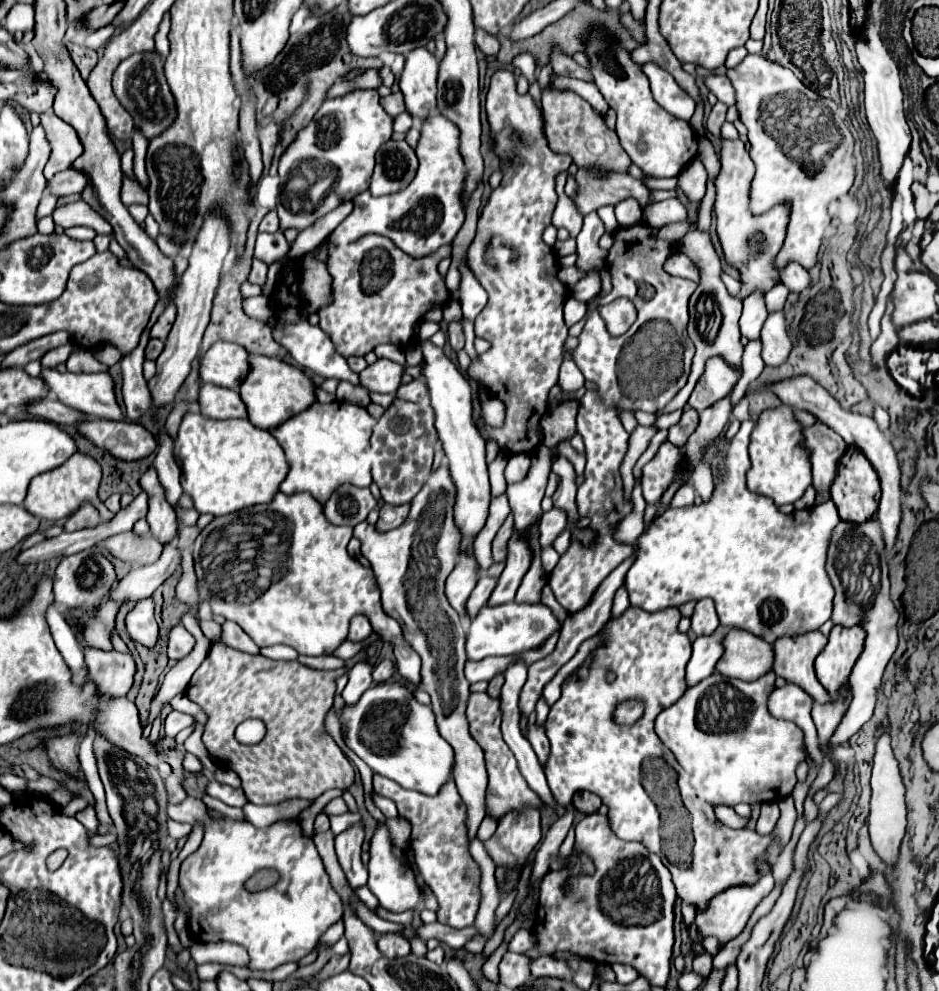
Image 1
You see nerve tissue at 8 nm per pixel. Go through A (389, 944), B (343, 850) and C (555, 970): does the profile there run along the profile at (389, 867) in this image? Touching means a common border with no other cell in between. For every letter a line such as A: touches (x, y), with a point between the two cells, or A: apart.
A: apart
B: touches (368, 875)
C: apart

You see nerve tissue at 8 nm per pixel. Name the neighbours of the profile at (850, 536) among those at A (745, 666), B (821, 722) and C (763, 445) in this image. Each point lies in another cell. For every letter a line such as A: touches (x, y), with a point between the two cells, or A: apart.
A: apart
B: touches (841, 719)
C: apart

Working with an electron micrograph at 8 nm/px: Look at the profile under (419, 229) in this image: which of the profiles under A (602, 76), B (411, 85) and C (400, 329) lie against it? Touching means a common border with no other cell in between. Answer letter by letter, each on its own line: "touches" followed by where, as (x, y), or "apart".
A: apart
B: touches (429, 117)
C: touches (391, 240)

